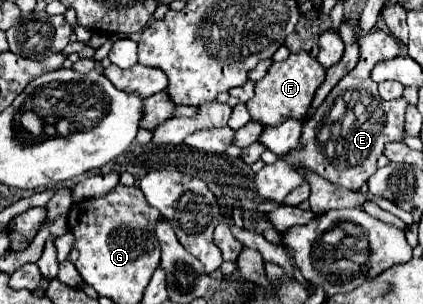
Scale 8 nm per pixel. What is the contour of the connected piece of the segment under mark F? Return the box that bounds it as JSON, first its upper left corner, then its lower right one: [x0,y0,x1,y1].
[247,51,325,125]

